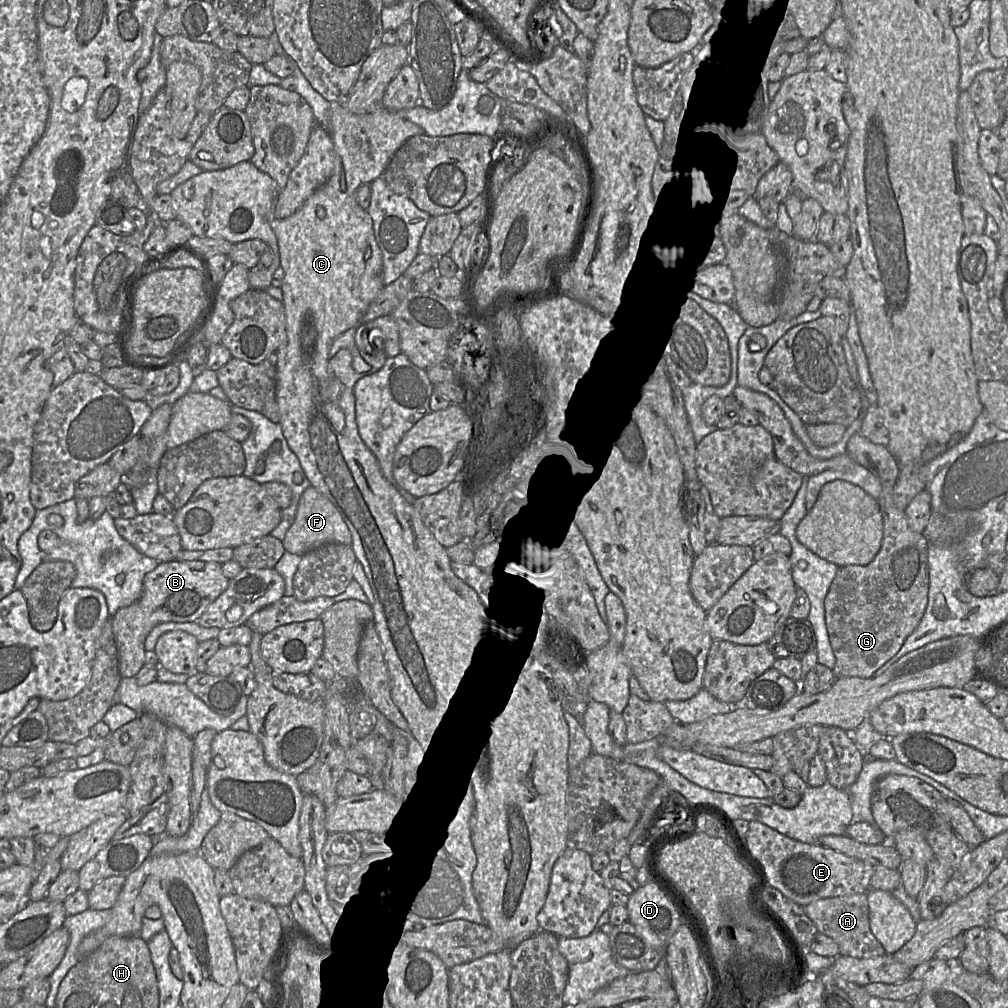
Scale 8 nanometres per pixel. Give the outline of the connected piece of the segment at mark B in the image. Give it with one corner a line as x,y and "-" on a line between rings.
199,560
163,562
146,574
141,598
111,617
121,677
136,677
144,667
144,643
154,627
167,622
197,622
208,606
226,591
229,582
222,572
222,564

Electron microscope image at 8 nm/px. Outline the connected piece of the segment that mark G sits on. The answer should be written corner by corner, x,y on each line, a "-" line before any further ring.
856,433
847,443
847,454
880,481
881,493
877,500
883,517
883,538
881,548
870,564
839,567
825,597
825,621
836,657
833,669
835,677
868,679
874,677
875,673
900,651
924,616
929,591
928,542
922,534
909,527
905,511
898,509
894,503
894,487
900,471
899,463
888,447
874,444
860,433

